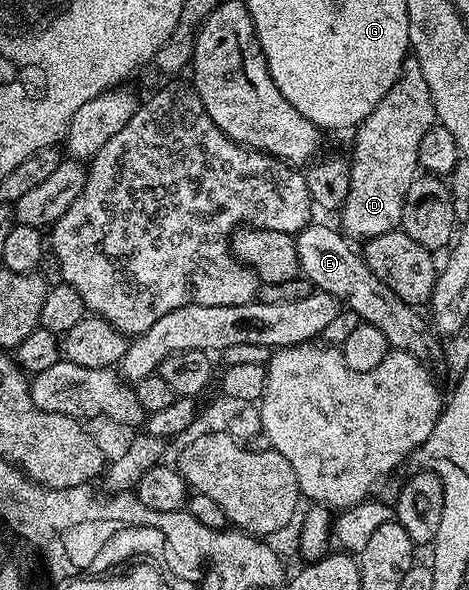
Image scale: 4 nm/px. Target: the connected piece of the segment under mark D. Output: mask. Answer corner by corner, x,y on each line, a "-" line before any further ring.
409,58
404,61
404,65
394,82
394,86
390,86
390,90
386,90
386,98
382,98
382,102
378,102
378,106
374,106
374,110
370,110
368,117
355,129
354,135
356,135
356,141
352,144
352,156
350,155
350,163
348,165
348,169
350,170
350,194
346,194
346,202
338,213
338,219
340,219
338,224
345,236
351,238
353,241
360,240
359,242
367,242
373,240
378,234
395,232
400,228
402,206
406,202
406,190
410,190
410,182
414,182
418,175
419,147
422,145
422,138
426,137
426,132
432,129
436,123
436,107
432,101
430,86
426,86
426,78
422,74
422,66
418,66
418,62
414,58

